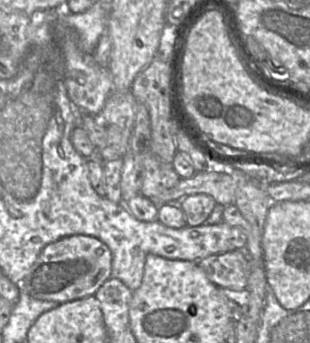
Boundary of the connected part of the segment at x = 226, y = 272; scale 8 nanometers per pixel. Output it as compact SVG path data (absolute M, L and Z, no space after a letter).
M244 250L210 255L200 260L198 265L218 288L235 291L247 288L249 257Z

